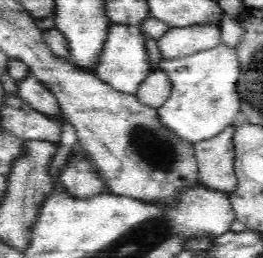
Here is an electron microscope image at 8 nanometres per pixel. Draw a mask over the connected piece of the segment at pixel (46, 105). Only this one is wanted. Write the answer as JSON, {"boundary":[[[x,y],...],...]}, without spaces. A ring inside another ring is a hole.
{"boundary":[[[31,75],[25,77],[25,79],[17,81],[18,83],[18,95],[21,96],[33,109],[51,117],[57,117],[59,120],[64,117],[62,117],[61,110],[59,109],[58,101],[56,100],[56,97],[45,87],[44,83],[41,83],[39,79],[36,77],[33,77]]]}

